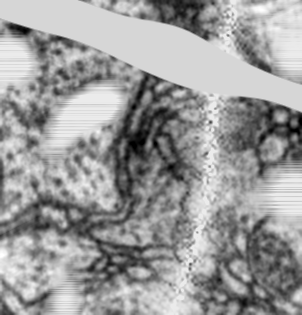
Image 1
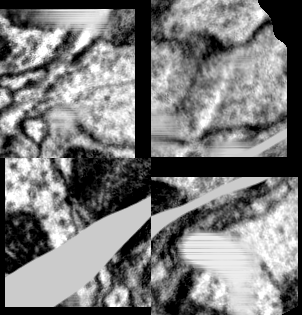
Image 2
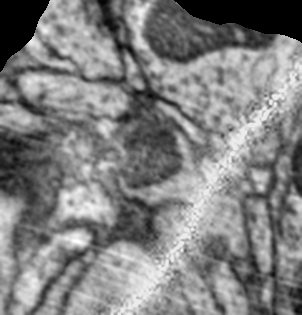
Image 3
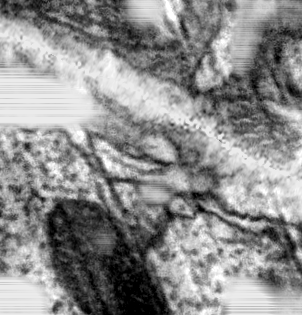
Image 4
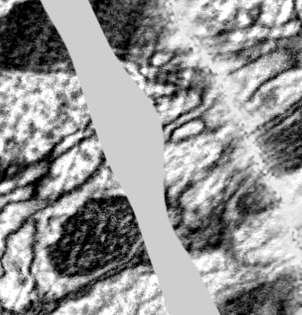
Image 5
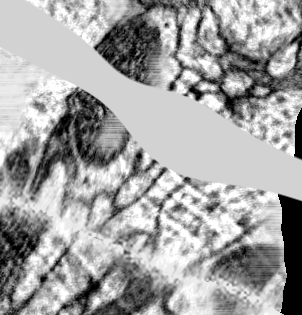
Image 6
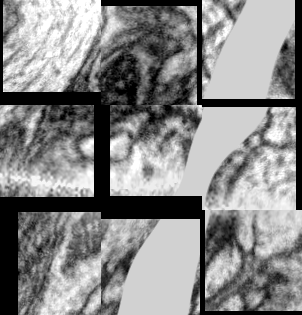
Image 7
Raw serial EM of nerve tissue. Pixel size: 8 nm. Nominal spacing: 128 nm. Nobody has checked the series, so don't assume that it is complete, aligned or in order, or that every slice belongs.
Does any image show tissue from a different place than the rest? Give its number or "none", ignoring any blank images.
1

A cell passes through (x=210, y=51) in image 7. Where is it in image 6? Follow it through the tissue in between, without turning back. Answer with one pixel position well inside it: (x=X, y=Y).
(x=236, y=83)

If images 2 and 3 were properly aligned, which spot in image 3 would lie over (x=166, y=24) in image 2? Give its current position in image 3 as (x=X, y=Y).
(x=187, y=293)

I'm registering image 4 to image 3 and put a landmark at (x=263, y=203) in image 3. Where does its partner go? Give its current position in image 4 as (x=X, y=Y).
(x=111, y=169)

